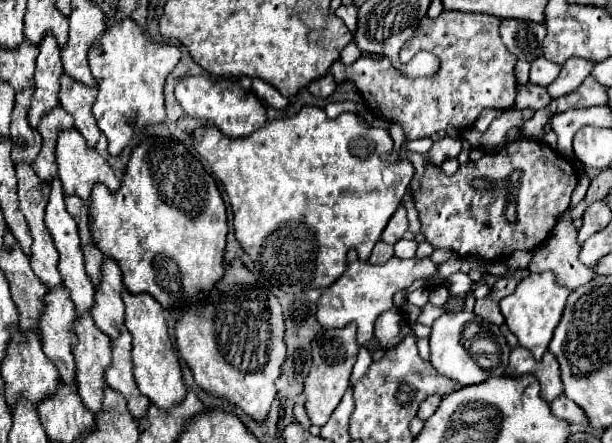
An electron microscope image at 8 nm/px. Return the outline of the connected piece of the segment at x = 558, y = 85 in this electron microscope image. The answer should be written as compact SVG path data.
M568 59L564 65L562 65L562 73L560 77L556 79L556 83L548 85L548 93L556 99L560 95L566 95L566 93L572 93L592 71L594 63L592 61L586 61L586 59Z

